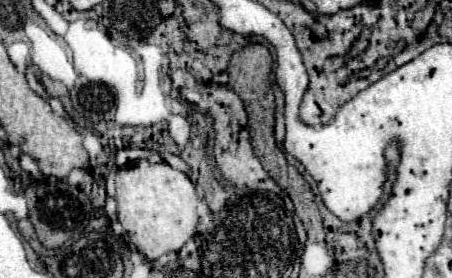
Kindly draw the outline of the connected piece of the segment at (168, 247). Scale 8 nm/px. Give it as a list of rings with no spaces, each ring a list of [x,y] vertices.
[[[140,160],[132,166],[120,168],[116,174],[118,222],[124,226],[130,244],[148,262],[156,262],[168,252],[178,252],[196,232],[198,202],[196,188],[184,172],[170,168],[170,164],[148,164]]]

